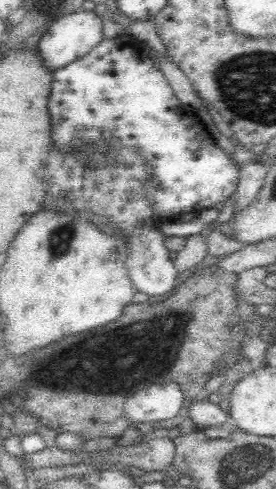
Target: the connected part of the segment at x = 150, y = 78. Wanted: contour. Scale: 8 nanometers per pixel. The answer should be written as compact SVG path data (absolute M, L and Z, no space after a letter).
M104 38L87 54L77 57L70 64L56 68L53 71L53 79L48 101L52 133L51 142L60 146L62 149L68 149L74 148L70 147L70 145L80 143L82 139L102 139L102 141L104 141L104 139L108 139L108 137L116 137L116 141L120 141L120 143L124 143L124 145L138 145L140 149L144 149L144 155L148 155L148 157L150 157L150 155L154 155L154 163L156 163L155 171L158 171L158 173L156 173L155 179L147 185L147 194L149 195L149 199L151 199L151 203L153 203L153 207L157 209L157 217L159 219L163 217L179 218L183 214L188 213L202 215L203 212L211 211L217 203L225 204L232 195L236 194L242 165L238 165L238 161L236 161L236 157L234 157L235 155L232 155L232 153L224 153L223 149L218 147L218 143L214 143L212 139L206 139L206 137L188 137L188 135L186 135L188 131L192 131L192 129L190 129L190 125L192 125L192 123L188 123L184 117L192 117L192 113L188 115L188 113L182 109L184 105L180 105L180 101L174 97L172 89L168 87L168 83L164 81L162 73L158 71L158 64L156 64L154 59L150 58L150 53L153 53L153 50L144 44L139 44L138 48L134 48L132 50L130 45L123 45L122 40L119 38Z

